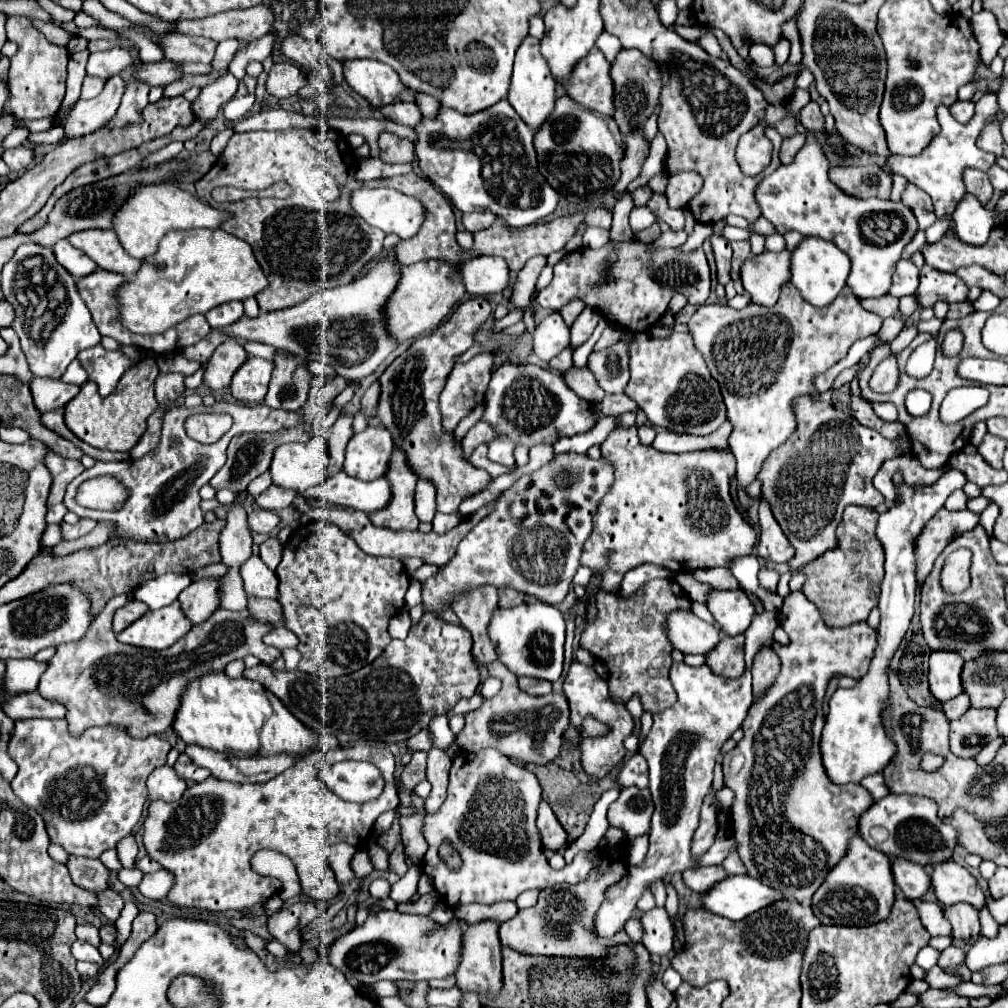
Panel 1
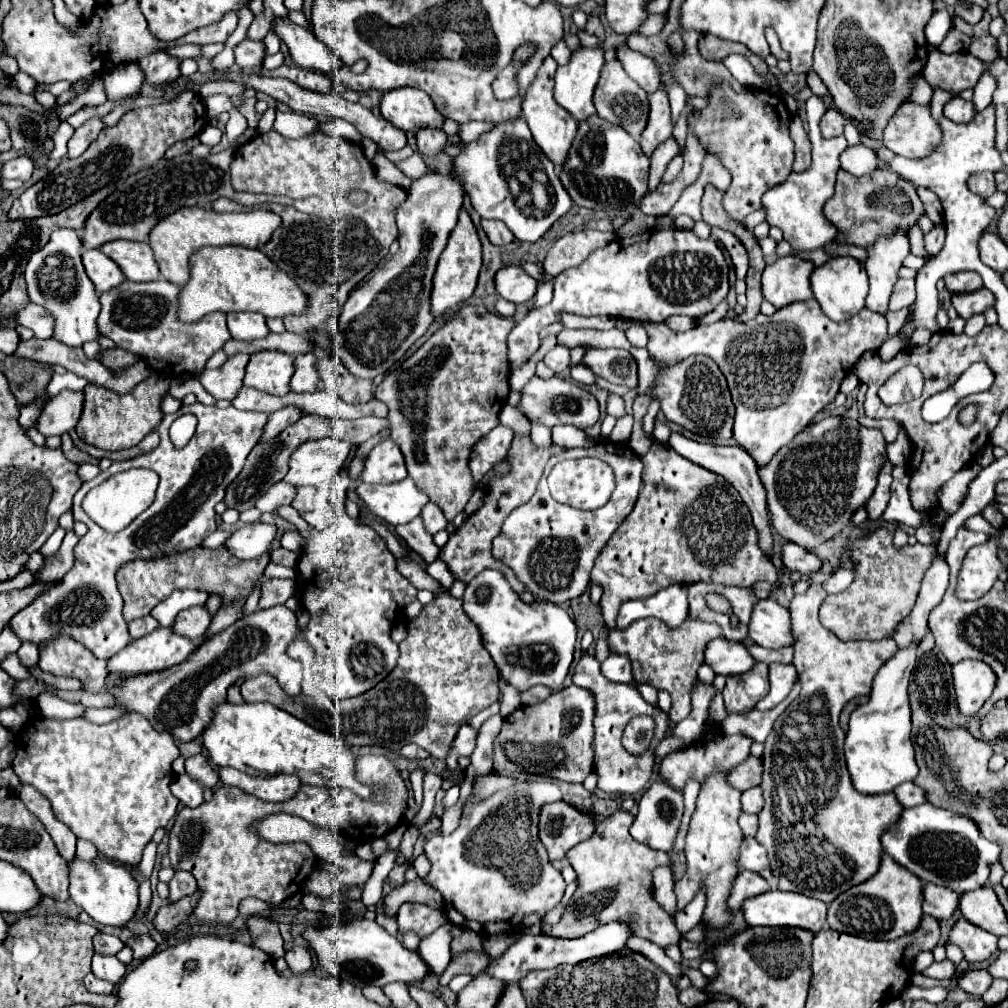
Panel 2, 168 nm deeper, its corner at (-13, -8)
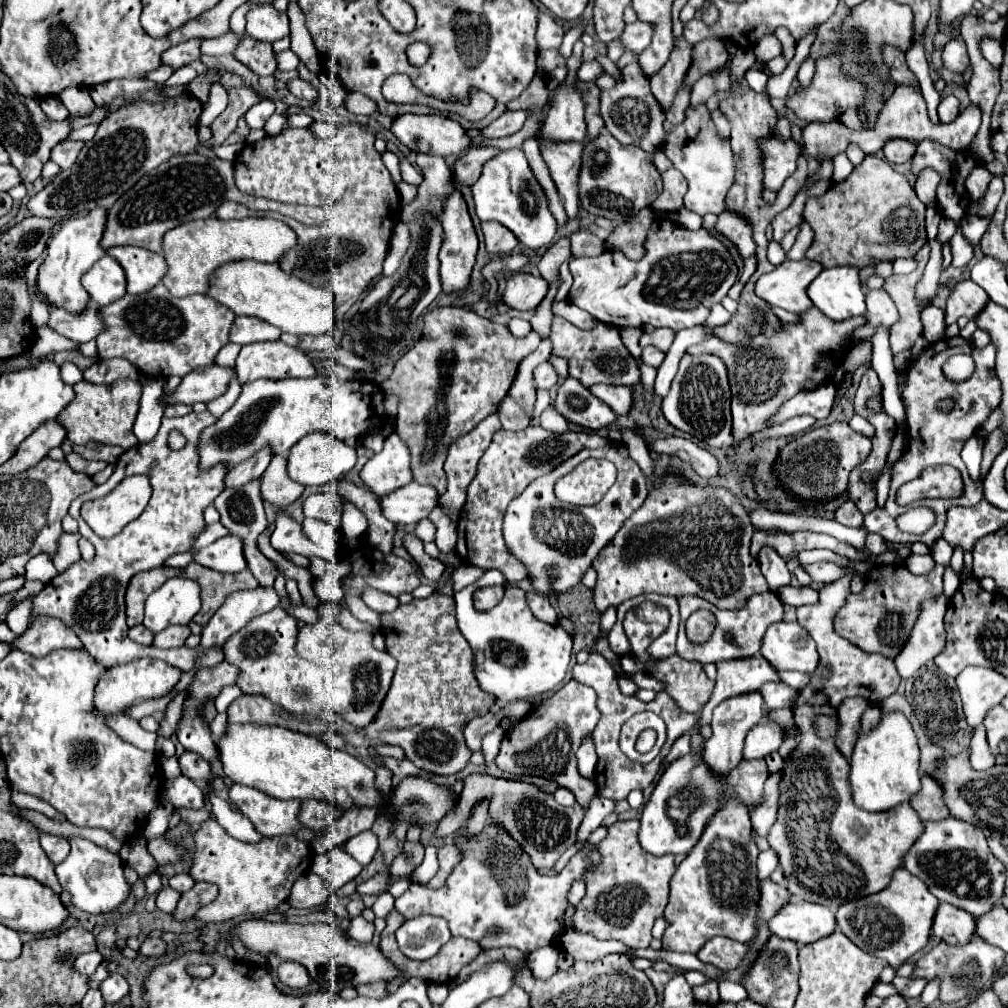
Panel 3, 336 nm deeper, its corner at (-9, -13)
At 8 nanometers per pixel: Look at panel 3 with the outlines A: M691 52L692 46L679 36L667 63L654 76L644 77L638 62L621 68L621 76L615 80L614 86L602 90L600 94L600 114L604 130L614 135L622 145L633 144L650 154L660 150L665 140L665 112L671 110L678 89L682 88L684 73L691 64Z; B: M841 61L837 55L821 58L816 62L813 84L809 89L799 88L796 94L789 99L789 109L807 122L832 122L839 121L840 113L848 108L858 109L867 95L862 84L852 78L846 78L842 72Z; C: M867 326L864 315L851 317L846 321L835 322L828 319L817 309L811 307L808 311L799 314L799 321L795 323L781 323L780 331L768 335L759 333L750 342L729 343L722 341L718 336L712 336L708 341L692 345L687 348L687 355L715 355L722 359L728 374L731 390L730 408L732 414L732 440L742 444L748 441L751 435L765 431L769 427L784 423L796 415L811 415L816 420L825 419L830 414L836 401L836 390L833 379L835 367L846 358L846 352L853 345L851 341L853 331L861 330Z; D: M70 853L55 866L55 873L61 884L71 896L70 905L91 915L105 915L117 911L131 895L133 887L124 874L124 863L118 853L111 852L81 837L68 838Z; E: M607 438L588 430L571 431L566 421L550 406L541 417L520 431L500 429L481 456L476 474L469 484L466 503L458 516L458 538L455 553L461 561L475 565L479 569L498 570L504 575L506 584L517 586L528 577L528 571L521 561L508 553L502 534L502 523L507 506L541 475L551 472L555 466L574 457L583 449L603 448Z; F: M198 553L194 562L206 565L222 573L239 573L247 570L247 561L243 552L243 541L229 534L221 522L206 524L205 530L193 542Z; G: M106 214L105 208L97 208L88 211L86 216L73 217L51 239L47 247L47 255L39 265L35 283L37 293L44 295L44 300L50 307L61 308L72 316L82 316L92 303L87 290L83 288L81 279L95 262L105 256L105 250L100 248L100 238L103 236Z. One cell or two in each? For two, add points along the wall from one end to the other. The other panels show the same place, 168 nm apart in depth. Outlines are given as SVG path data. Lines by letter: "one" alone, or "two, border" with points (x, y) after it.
A: two, border (649, 78), (650, 93), (664, 112)
B: one
C: two, border (831, 382), (810, 391), (802, 391), (795, 394), (769, 420), (771, 424)
D: one
E: two, border (536, 421), (543, 428), (553, 432), (561, 433), (570, 430)
F: two, border (228, 534), (224, 534), (198, 550)
G: one

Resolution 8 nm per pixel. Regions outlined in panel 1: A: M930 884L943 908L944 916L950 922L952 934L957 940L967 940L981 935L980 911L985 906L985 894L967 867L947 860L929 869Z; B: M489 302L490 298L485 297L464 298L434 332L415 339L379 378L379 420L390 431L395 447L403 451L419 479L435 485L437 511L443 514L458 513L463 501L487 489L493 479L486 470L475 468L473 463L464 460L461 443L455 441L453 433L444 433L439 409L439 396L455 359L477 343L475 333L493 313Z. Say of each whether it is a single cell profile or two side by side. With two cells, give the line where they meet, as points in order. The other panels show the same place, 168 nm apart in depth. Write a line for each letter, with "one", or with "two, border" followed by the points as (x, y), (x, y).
A: two, border (945, 906), (958, 901), (966, 901), (978, 910)
B: one

